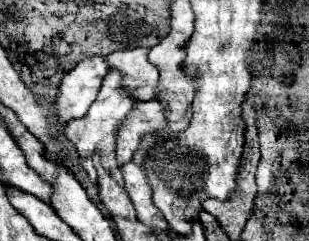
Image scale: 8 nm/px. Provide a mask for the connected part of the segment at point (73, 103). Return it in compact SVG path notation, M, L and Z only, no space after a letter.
M91 57L77 63L77 67L73 67L61 79L55 99L55 115L59 117L59 123L67 123L87 113L99 93L107 71L109 69L103 57Z

